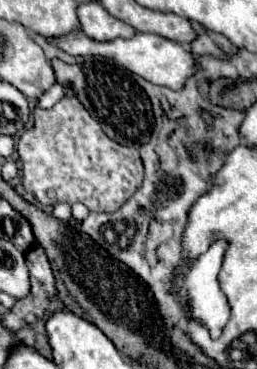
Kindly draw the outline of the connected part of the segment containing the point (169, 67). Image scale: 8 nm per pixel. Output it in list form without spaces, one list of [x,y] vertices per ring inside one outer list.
[[[75,29],[67,35],[59,35],[59,37],[51,37],[49,43],[53,43],[55,47],[63,49],[69,55],[101,55],[107,59],[117,61],[119,65],[123,65],[125,69],[137,73],[139,77],[155,83],[155,85],[165,85],[169,89],[181,89],[185,79],[195,71],[195,57],[189,53],[187,47],[169,41],[161,35],[149,35],[149,33],[135,33],[129,39],[113,39],[113,41],[95,41],[91,37],[87,37],[83,31]]]

